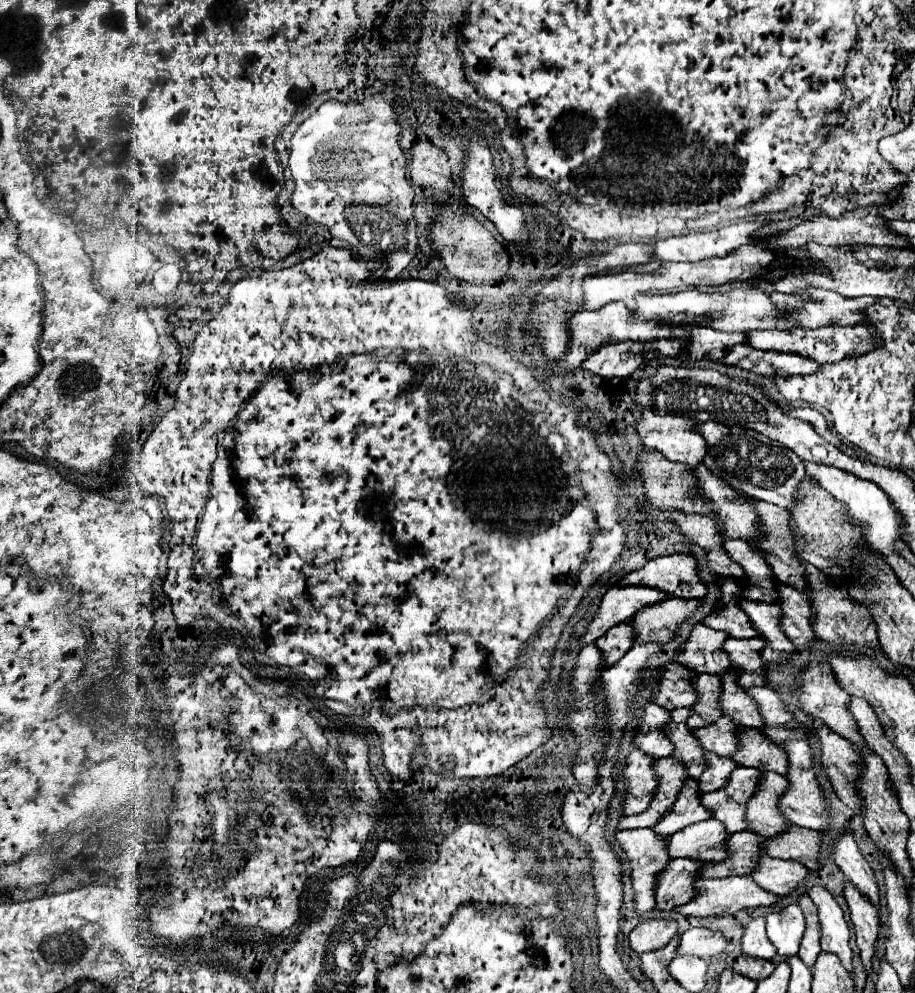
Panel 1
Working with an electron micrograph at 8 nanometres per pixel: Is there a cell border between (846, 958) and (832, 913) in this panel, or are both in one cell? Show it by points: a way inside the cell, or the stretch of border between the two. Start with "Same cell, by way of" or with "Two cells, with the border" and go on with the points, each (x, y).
Same cell, by way of (838, 936)

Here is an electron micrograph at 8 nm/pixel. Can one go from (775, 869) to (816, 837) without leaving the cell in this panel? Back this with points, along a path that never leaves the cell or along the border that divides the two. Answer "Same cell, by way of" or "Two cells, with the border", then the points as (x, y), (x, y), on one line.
Two cells, with the border (762, 854), (771, 856), (772, 858), (801, 862), (802, 864), (804, 864), (804, 866), (806, 866), (806, 868), (809, 868), (811, 871)

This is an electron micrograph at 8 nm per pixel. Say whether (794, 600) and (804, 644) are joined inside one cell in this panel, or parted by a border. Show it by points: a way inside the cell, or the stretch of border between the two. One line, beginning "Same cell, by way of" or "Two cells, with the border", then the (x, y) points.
Same cell, by way of (804, 635)

